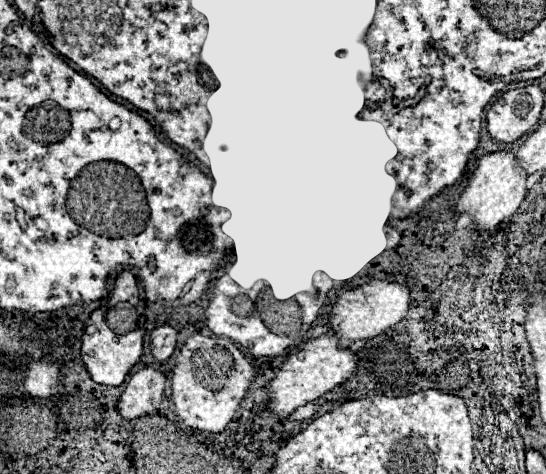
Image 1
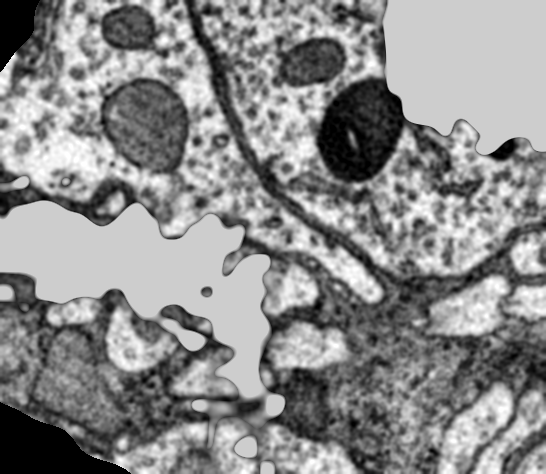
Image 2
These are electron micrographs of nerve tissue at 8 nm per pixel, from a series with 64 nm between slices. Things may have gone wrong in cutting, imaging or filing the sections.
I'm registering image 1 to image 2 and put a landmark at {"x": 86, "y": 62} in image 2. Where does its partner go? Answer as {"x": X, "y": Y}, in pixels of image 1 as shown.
{"x": 24, "y": 177}

